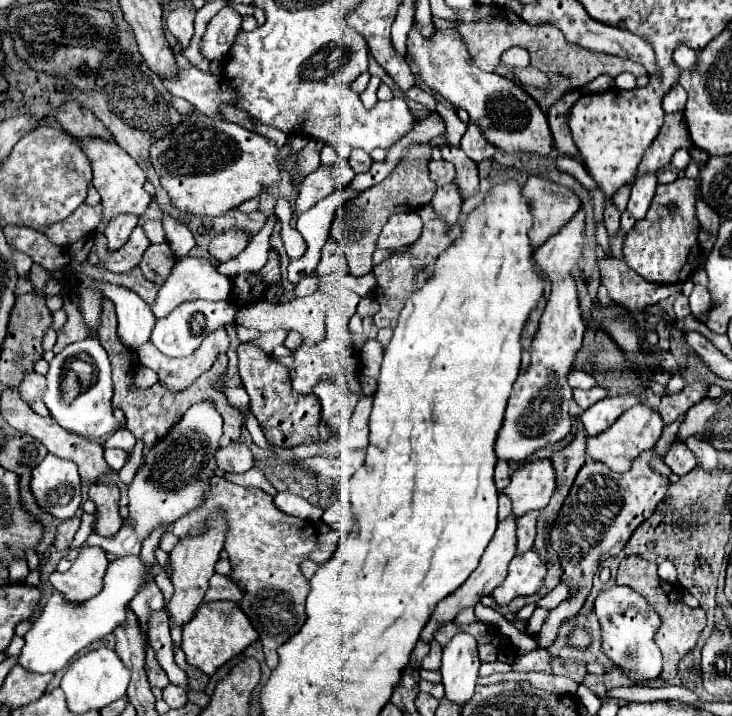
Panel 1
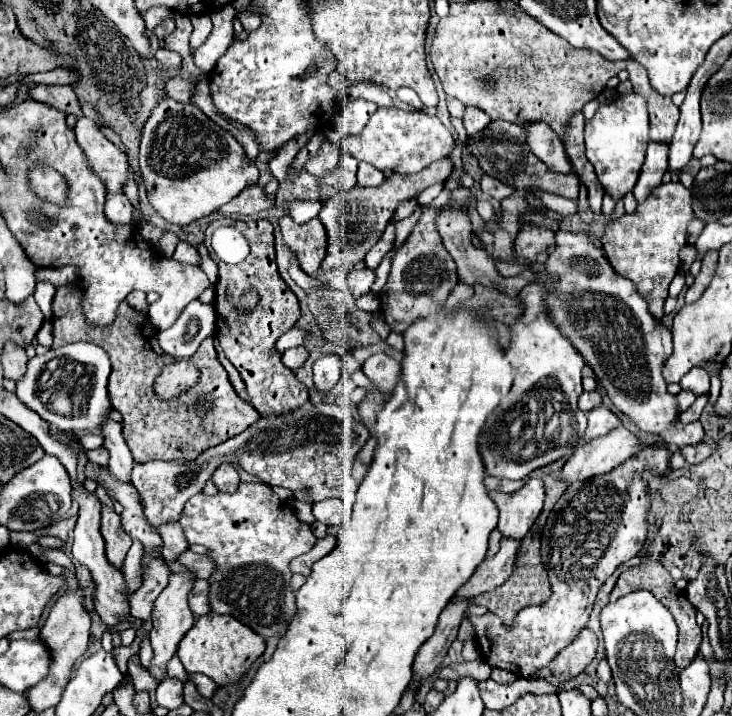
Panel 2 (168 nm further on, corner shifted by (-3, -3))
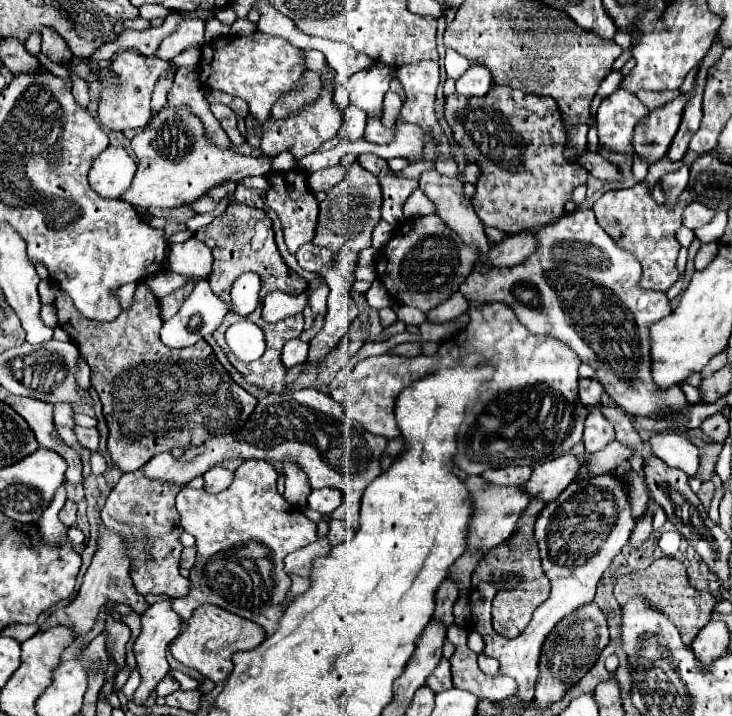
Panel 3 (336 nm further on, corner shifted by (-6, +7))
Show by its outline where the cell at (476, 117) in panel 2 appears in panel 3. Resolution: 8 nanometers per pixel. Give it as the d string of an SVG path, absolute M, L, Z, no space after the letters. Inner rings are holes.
M473 63L469 65L469 69L457 79L457 91L463 95L485 95L491 87L491 73L479 65Z

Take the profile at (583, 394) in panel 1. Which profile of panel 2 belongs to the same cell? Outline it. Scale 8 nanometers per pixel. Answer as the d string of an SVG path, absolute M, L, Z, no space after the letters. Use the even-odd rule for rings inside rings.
M592 391L592 393L582 393L580 395L580 399L578 399L578 407L582 409L582 411L590 411L590 409L594 409L594 407L598 407L602 403L602 397L600 397L600 393L598 391Z

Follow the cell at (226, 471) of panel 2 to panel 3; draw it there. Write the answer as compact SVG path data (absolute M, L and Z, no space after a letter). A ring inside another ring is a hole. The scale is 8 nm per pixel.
M213 467L213 469L209 469L209 471L203 475L203 479L205 479L203 489L205 489L207 493L219 493L219 491L223 491L223 489L231 483L233 471L223 469L223 467Z

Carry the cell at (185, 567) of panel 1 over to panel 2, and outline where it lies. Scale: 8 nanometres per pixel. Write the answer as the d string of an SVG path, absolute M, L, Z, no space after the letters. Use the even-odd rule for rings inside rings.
M192 571L186 573L172 573L170 581L166 585L166 589L158 595L156 603L154 603L154 621L152 621L152 631L150 631L150 641L152 641L152 649L154 649L154 659L152 659L152 667L150 673L154 679L162 681L164 679L164 671L166 671L166 663L170 661L170 657L176 653L176 647L180 643L180 639L186 635L186 631L190 631L190 627L194 625L196 617L188 607L188 595L194 587L196 575Z

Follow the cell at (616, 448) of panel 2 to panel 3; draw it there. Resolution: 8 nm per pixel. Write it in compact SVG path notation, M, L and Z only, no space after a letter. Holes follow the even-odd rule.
M561 455L557 459L545 461L533 469L533 475L525 485L525 493L531 499L541 499L543 503L555 501L561 491L573 481L579 471L581 461L575 455Z

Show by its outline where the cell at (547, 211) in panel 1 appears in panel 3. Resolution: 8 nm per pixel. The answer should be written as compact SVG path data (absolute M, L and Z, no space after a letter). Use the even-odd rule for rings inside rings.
M517 233L503 239L499 245L493 245L485 255L487 267L513 267L521 263L529 253L537 249L535 235L531 233Z

